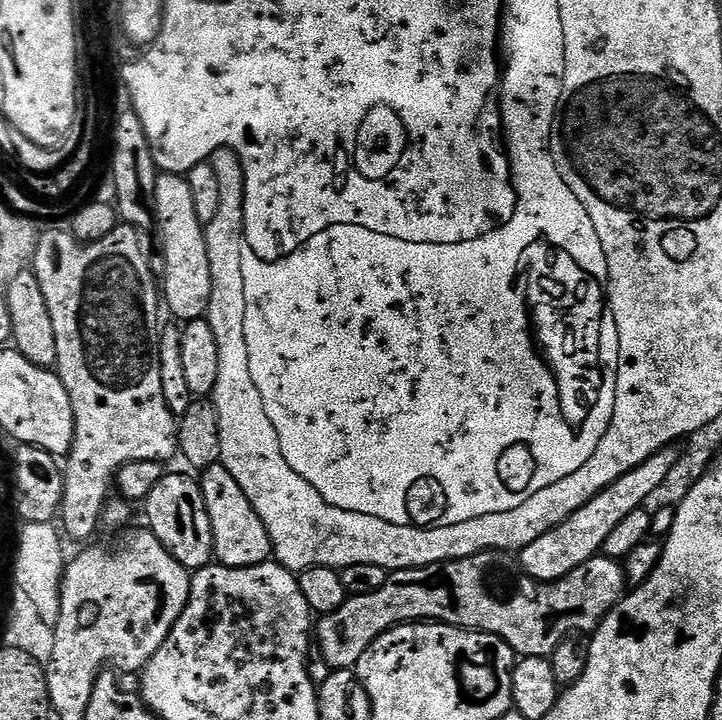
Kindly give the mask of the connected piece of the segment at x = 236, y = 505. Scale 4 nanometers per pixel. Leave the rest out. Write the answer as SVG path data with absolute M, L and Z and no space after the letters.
M221 463L203 469L198 483L206 510L210 514L210 526L212 527L212 550L215 559L225 564L228 568L249 568L255 564L263 564L273 555L270 534L258 518L254 506L250 506L250 498L242 494L242 486L234 482L234 474L226 470Z

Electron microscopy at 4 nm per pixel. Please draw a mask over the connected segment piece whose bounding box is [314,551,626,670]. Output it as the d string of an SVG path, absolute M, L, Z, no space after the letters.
M484 551L463 557L461 560L447 560L422 568L393 571L380 589L365 596L345 599L338 610L321 615L314 628L314 640L320 643L318 652L332 666L340 670L355 669L368 647L383 632L388 632L398 624L413 622L435 622L449 624L455 628L466 628L473 632L489 632L491 636L501 636L521 657L551 657L560 644L572 636L571 632L591 633L600 621L624 599L626 581L624 565L611 560L606 555L590 558L578 570L570 570L560 580L535 580L525 574L517 557L507 551Z

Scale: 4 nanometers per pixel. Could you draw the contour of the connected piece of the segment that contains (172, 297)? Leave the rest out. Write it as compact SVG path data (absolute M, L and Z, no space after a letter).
M174 172L157 175L154 206L154 236L160 239L160 252L164 255L163 303L180 322L199 320L207 313L212 297L212 271L208 261L208 243L204 237L206 226L198 218L194 193L187 179Z

